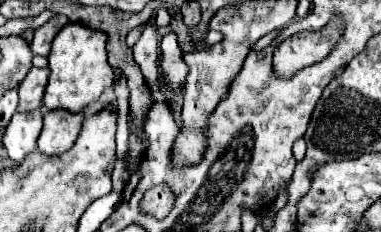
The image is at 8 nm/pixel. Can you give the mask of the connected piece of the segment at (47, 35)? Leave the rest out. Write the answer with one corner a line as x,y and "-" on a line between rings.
54,16
52,20
48,20
46,24
42,24
40,28
34,30
34,40
32,40
32,52
38,54
38,56
48,56
50,54
50,46
52,46
52,40
54,36
58,34
58,30
62,26
68,24
68,18
66,16

